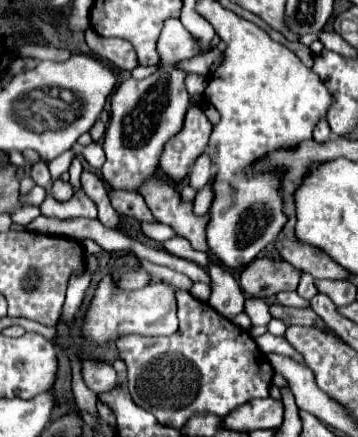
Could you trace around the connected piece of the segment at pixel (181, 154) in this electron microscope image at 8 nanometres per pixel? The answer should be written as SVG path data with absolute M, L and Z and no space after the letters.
M191 104L185 116L185 126L177 136L173 136L173 140L169 140L159 160L159 168L171 180L179 182L187 174L187 168L207 148L211 128L213 126L207 120L205 112L197 104Z

